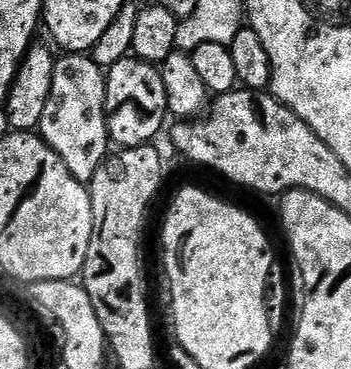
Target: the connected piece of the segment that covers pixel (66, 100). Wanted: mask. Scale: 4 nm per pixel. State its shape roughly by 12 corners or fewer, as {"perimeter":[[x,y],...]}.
{"perimeter":[[56,58],[37,131],[90,184],[109,154],[107,77]]}

